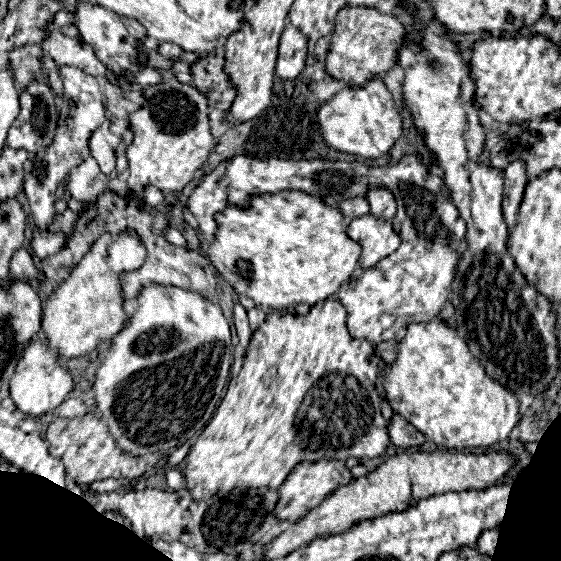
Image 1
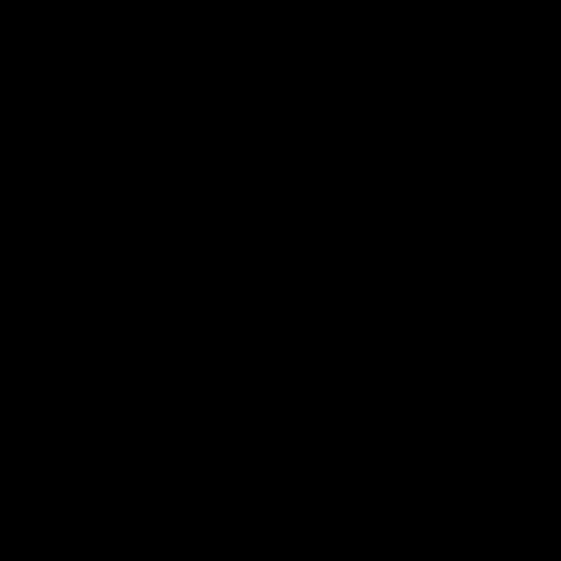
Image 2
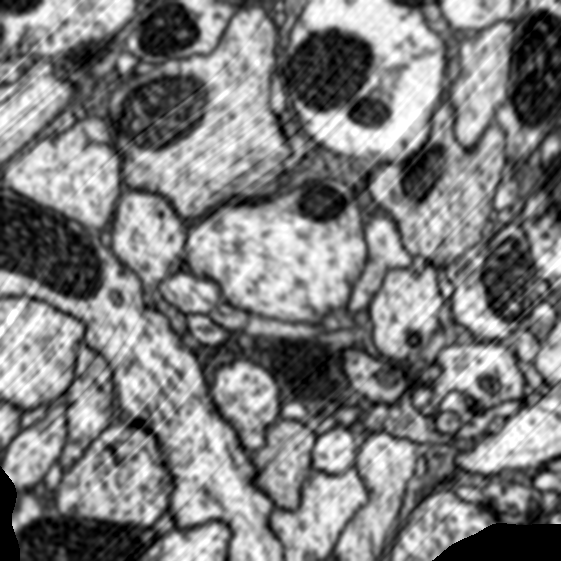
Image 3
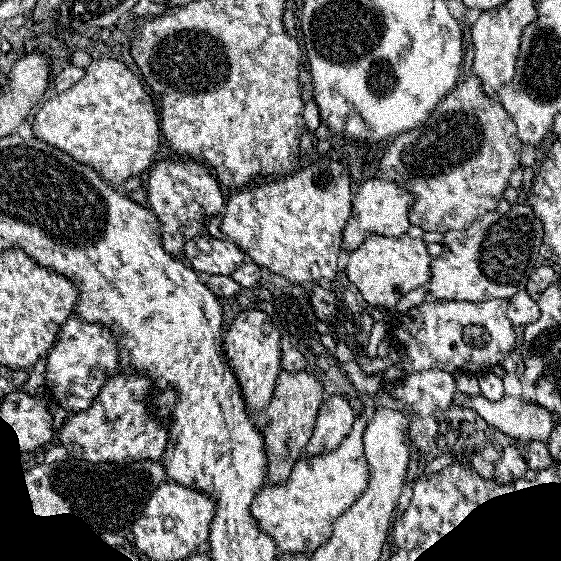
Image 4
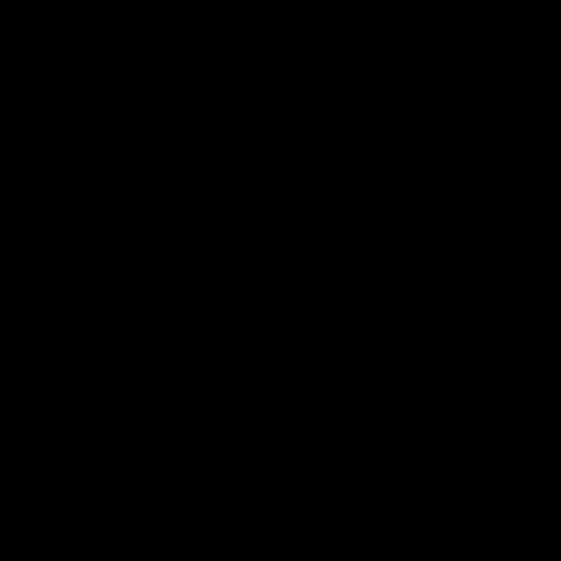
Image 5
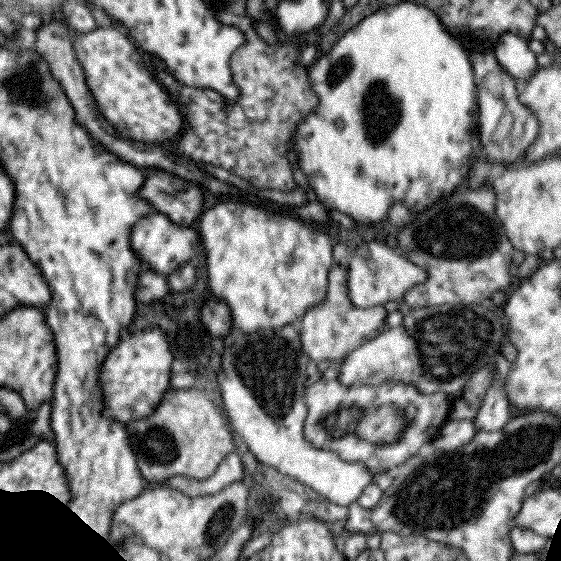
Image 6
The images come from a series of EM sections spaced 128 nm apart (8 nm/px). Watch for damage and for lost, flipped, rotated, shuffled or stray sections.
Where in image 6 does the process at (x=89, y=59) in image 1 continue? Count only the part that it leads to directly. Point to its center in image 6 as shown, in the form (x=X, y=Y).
(x=455, y=435)

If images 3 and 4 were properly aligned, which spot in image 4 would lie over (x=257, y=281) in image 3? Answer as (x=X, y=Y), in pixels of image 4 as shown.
(x=271, y=240)

